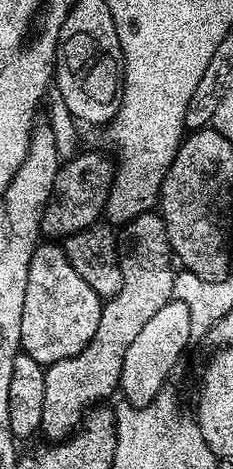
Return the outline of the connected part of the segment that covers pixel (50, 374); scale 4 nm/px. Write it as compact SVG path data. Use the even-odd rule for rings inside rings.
M148 211L132 218L125 223L118 234L117 246L120 254L120 267L122 268L122 291L114 297L107 299L101 305L102 317L99 320L98 329L94 334L94 340L78 352L78 356L70 356L66 360L58 360L46 367L46 408L42 410L42 424L40 430L48 433L52 440L63 440L73 433L84 421L86 411L103 403L112 393L117 393L120 385L123 361L126 350L133 343L135 337L142 331L143 326L152 316L173 299L175 269L171 246L168 242L168 233L165 231L164 219L155 211Z

